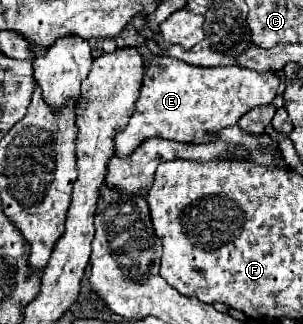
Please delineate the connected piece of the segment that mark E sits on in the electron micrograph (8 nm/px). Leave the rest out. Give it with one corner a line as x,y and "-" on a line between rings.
156,56
146,68
140,98
130,122
114,134
114,154
130,156
148,138
166,138
176,142
206,144
226,126
234,126
246,112
272,104
278,90
274,72
254,72
248,68
200,68
170,56

